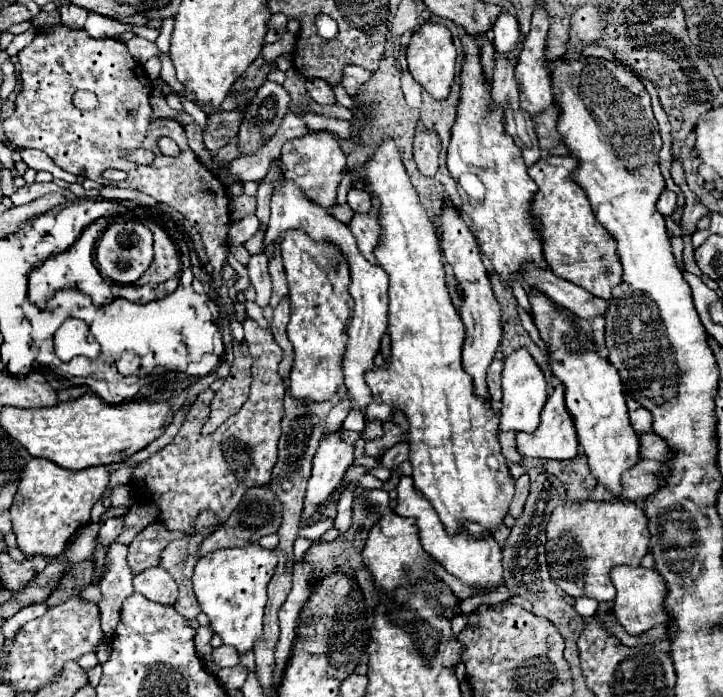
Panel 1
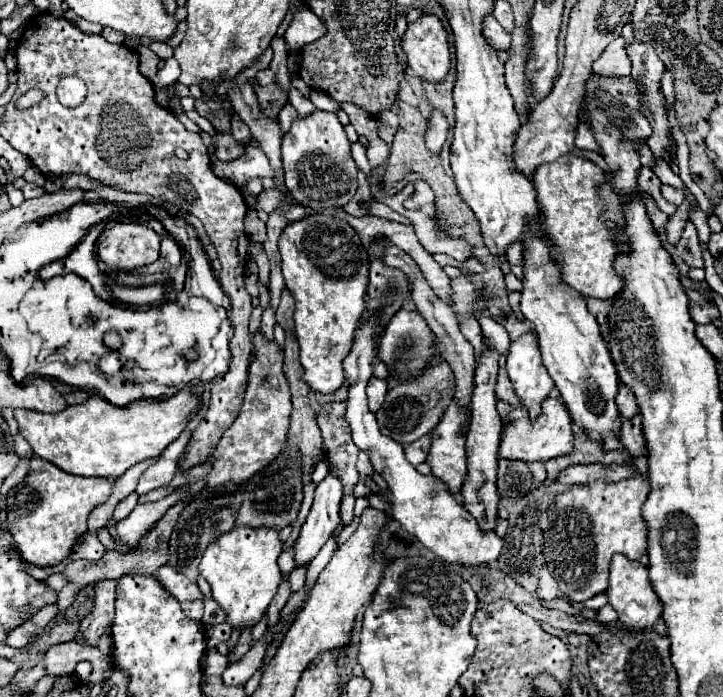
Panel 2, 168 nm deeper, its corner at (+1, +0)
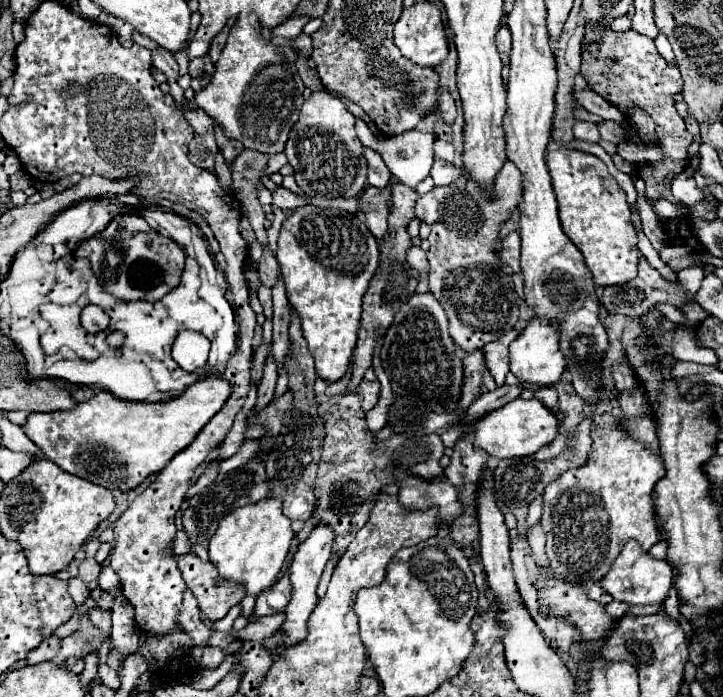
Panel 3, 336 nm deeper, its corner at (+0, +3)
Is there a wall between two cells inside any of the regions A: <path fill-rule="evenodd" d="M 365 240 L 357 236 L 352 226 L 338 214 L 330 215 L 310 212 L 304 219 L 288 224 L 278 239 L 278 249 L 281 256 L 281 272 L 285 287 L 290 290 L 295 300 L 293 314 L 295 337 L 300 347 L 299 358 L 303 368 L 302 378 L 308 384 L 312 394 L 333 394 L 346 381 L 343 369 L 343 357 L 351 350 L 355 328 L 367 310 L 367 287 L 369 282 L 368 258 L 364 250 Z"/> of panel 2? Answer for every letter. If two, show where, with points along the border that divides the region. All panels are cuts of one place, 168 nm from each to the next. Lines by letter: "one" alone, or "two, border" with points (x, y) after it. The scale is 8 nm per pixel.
A: one

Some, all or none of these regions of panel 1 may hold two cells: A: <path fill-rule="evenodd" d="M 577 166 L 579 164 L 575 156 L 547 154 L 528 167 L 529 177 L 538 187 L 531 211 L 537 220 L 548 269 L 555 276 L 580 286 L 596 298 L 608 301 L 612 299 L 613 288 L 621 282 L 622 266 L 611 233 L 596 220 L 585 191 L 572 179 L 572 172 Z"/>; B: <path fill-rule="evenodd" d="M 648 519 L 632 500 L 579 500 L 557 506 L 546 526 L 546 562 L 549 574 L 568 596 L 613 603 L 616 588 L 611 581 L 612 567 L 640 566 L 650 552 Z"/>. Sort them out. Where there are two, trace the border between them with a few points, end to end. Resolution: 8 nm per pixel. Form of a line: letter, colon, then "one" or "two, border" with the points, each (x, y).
A: one
B: one

